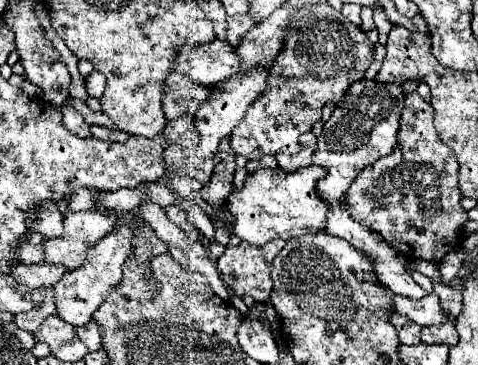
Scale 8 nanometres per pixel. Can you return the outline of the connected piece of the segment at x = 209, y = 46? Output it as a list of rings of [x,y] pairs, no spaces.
[[[214,38],[212,42],[186,42],[180,46],[174,72],[192,78],[198,84],[218,84],[234,76],[240,68],[240,58],[226,40]]]

